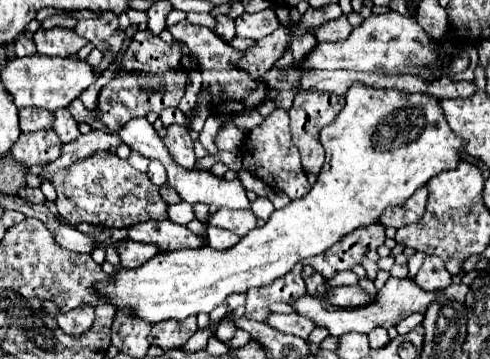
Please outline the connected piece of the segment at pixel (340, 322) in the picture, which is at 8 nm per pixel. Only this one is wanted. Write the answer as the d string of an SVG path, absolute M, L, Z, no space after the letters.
M389 277L389 281L385 283L385 287L377 293L377 299L367 305L367 307L353 307L353 309L345 309L345 307L335 307L329 305L329 301L325 301L323 297L313 297L313 295L301 295L295 301L291 301L289 305L293 307L295 313L309 317L317 327L325 327L333 337L341 337L345 333L357 331L357 333L369 333L375 327L385 327L389 329L391 325L397 325L403 317L411 315L411 313L425 313L427 305L437 297L437 291L427 293L423 289L419 289L411 279L395 279Z

